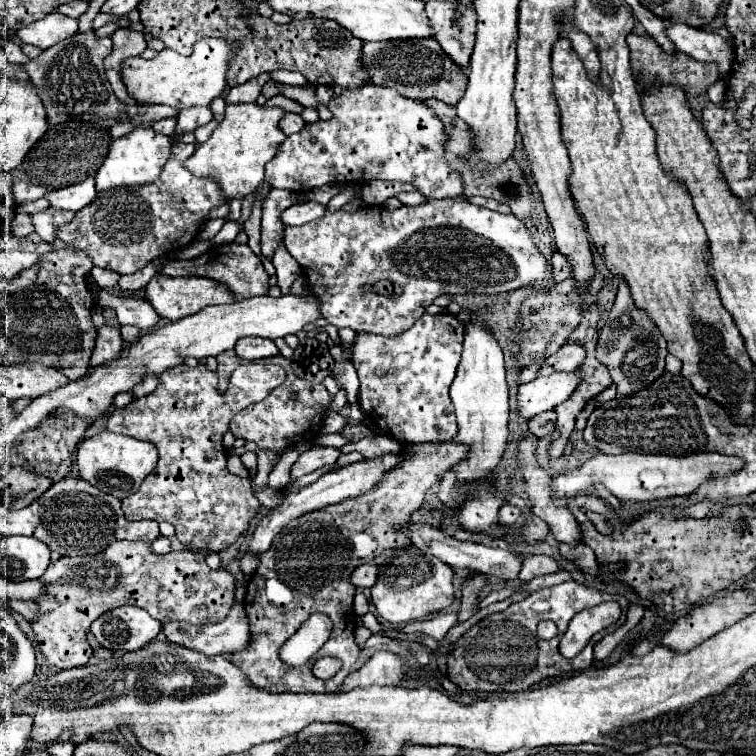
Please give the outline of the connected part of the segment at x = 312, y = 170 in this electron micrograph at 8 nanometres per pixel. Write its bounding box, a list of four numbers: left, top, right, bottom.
[265,85,463,199]

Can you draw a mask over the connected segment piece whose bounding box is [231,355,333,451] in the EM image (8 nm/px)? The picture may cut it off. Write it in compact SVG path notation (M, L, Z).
M283 355L269 357L269 363L277 363L287 371L285 385L275 387L269 397L237 413L231 419L231 433L235 437L243 437L245 441L257 443L261 449L275 449L275 451L283 451L295 443L315 441L321 435L321 423L331 409L333 395L325 389L323 383L311 383L311 381L299 379L291 369L291 361L285 359Z

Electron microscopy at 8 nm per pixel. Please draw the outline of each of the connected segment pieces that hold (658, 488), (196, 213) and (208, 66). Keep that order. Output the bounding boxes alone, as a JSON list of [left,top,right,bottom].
[[551,453,741,501],[59,141,227,275],[123,37,239,109]]

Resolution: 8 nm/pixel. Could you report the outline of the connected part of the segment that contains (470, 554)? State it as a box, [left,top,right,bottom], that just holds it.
[409,523,521,579]

